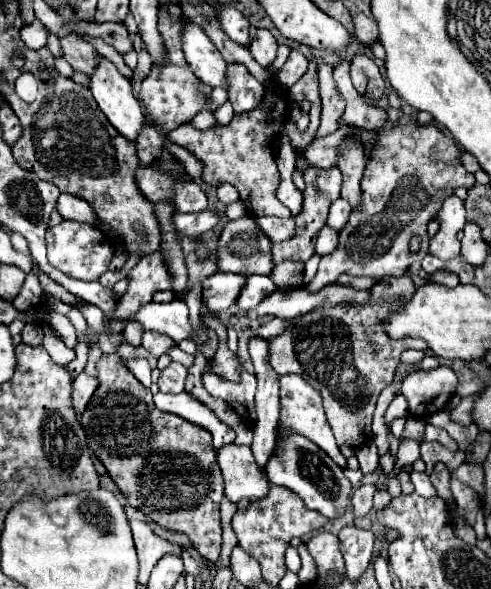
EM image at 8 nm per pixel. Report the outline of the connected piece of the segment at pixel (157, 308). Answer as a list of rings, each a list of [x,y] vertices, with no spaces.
[[[172,300],[168,304],[150,302],[140,308],[134,318],[146,330],[156,330],[160,334],[170,336],[174,342],[182,342],[186,338],[194,340],[196,346],[208,342],[208,334],[204,326],[192,326],[188,320],[188,306],[184,300]]]

